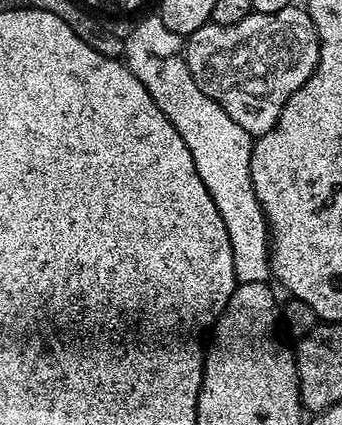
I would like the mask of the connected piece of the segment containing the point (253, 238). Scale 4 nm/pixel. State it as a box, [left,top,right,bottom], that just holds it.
[123,16,271,283]

